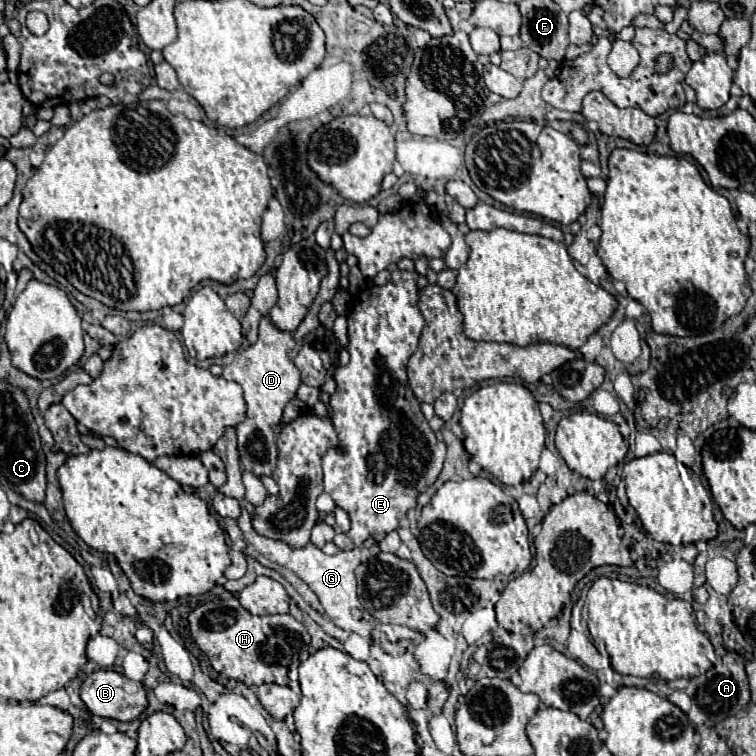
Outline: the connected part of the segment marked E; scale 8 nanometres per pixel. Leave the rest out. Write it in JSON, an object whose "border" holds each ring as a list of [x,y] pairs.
{"border":[[[396,270],[396,272],[392,272],[390,280],[388,280],[384,286],[366,288],[366,290],[354,300],[354,304],[352,304],[352,308],[350,308],[350,312],[348,312],[348,316],[346,316],[346,318],[348,318],[348,338],[350,338],[350,346],[348,346],[350,364],[348,364],[348,366],[338,366],[336,376],[334,376],[338,388],[336,388],[336,392],[334,392],[332,398],[330,398],[330,418],[332,418],[332,422],[334,422],[334,428],[336,428],[338,436],[340,436],[340,452],[338,452],[338,450],[328,450],[328,452],[324,454],[322,457],[322,471],[324,492],[328,492],[328,494],[334,498],[336,506],[340,506],[342,510],[346,510],[348,516],[350,516],[350,520],[352,520],[352,526],[350,526],[348,536],[350,536],[350,540],[354,542],[354,546],[362,546],[362,542],[364,542],[366,538],[370,538],[370,536],[372,536],[376,542],[380,542],[388,532],[396,530],[398,524],[400,524],[400,520],[406,516],[406,512],[416,506],[418,496],[420,496],[428,486],[432,486],[432,484],[436,482],[436,478],[438,478],[438,474],[440,474],[440,470],[442,470],[444,456],[446,456],[446,446],[444,446],[444,442],[436,438],[436,434],[430,430],[430,426],[428,426],[426,418],[422,416],[422,412],[416,412],[416,410],[412,408],[410,400],[408,400],[406,364],[408,364],[408,358],[410,358],[410,356],[416,352],[416,348],[418,348],[418,338],[420,338],[422,326],[424,326],[424,316],[422,316],[420,310],[418,310],[418,286],[416,286],[416,280],[418,280],[418,272],[416,272],[416,270],[412,270],[412,272],[406,272],[406,270]]]}

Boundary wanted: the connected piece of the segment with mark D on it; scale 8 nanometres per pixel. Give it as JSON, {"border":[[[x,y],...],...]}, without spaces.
{"border":[[[264,316],[260,320],[260,330],[258,330],[258,342],[238,350],[230,366],[224,366],[222,378],[238,382],[244,388],[244,400],[248,404],[246,420],[236,426],[238,434],[238,452],[240,452],[240,462],[242,466],[252,472],[254,476],[272,476],[276,468],[276,436],[270,430],[272,424],[280,424],[282,410],[288,400],[296,396],[296,390],[300,386],[300,372],[294,364],[294,358],[298,354],[300,346],[294,340],[294,334],[278,330],[270,316]]]}

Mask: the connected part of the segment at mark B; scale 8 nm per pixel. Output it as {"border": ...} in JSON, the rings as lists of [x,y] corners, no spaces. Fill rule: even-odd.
{"border":[[[96,670],[90,676],[86,676],[80,696],[92,714],[98,714],[102,718],[114,718],[120,722],[130,722],[148,708],[146,686],[142,682],[128,680],[124,674],[116,670]]]}

